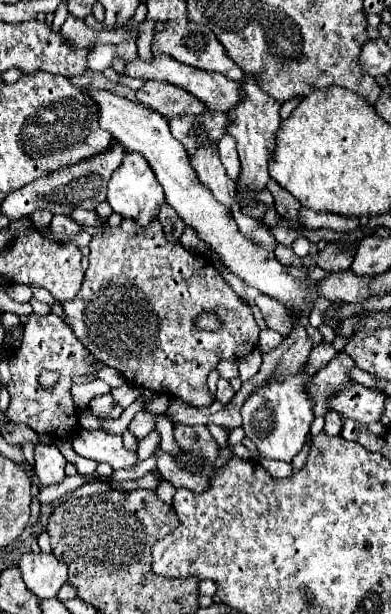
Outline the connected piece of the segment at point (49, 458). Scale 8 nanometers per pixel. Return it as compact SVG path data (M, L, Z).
M37 444L35 446L35 474L39 476L43 486L49 484L57 484L65 478L65 468L67 460L63 458L63 454L53 446L53 444Z

